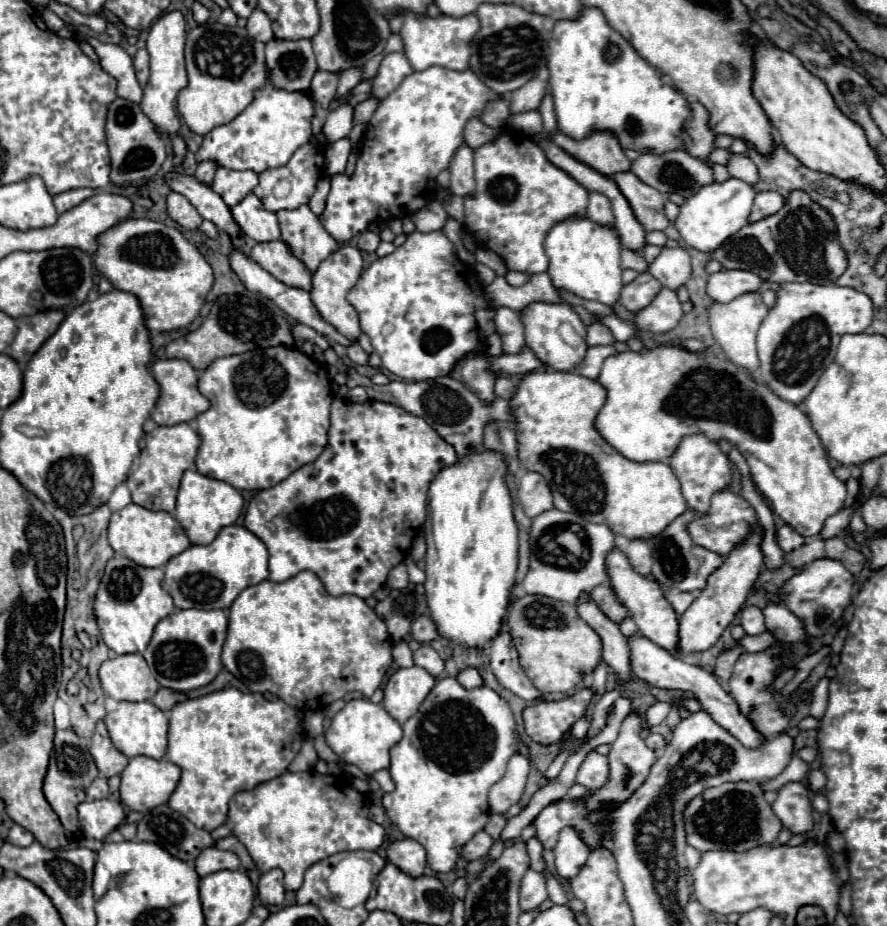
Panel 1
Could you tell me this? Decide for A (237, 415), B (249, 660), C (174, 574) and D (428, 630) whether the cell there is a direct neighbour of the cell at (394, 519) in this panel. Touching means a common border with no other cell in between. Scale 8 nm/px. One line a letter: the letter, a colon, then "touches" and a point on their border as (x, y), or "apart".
A: touches (308, 462)
B: touches (321, 582)
C: touches (263, 544)
D: apart

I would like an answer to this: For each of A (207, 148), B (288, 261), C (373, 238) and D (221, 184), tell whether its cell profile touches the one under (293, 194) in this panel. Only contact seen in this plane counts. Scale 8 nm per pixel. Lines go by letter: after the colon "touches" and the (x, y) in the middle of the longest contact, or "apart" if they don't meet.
A: touches (287, 161)
B: apart
C: apart
D: touches (257, 183)

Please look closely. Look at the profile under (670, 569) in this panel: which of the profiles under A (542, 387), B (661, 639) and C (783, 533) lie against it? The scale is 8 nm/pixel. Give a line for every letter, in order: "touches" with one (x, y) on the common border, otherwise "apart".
A: touches (668, 524)
B: touches (658, 583)
C: apart

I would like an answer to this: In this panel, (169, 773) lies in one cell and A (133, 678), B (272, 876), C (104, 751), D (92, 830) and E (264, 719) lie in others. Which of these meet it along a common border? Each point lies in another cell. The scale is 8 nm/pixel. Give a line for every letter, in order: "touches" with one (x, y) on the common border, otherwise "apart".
A: apart
B: apart
C: touches (125, 767)
D: touches (121, 802)
E: touches (180, 776)

